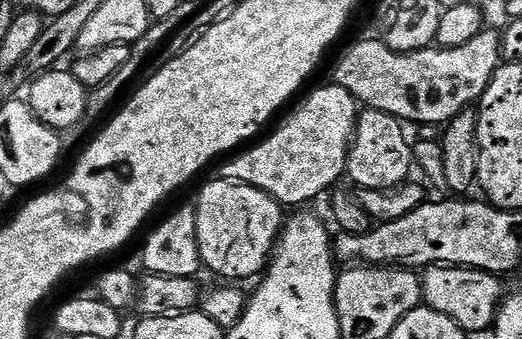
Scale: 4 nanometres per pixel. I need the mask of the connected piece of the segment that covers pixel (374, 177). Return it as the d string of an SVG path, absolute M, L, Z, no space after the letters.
M365 109L358 116L357 128L353 131L353 139L349 147L349 163L347 166L348 180L354 181L354 186L362 189L387 190L396 185L406 184L410 180L409 172L413 169L413 149L405 138L406 126L397 118L387 115L383 111Z

